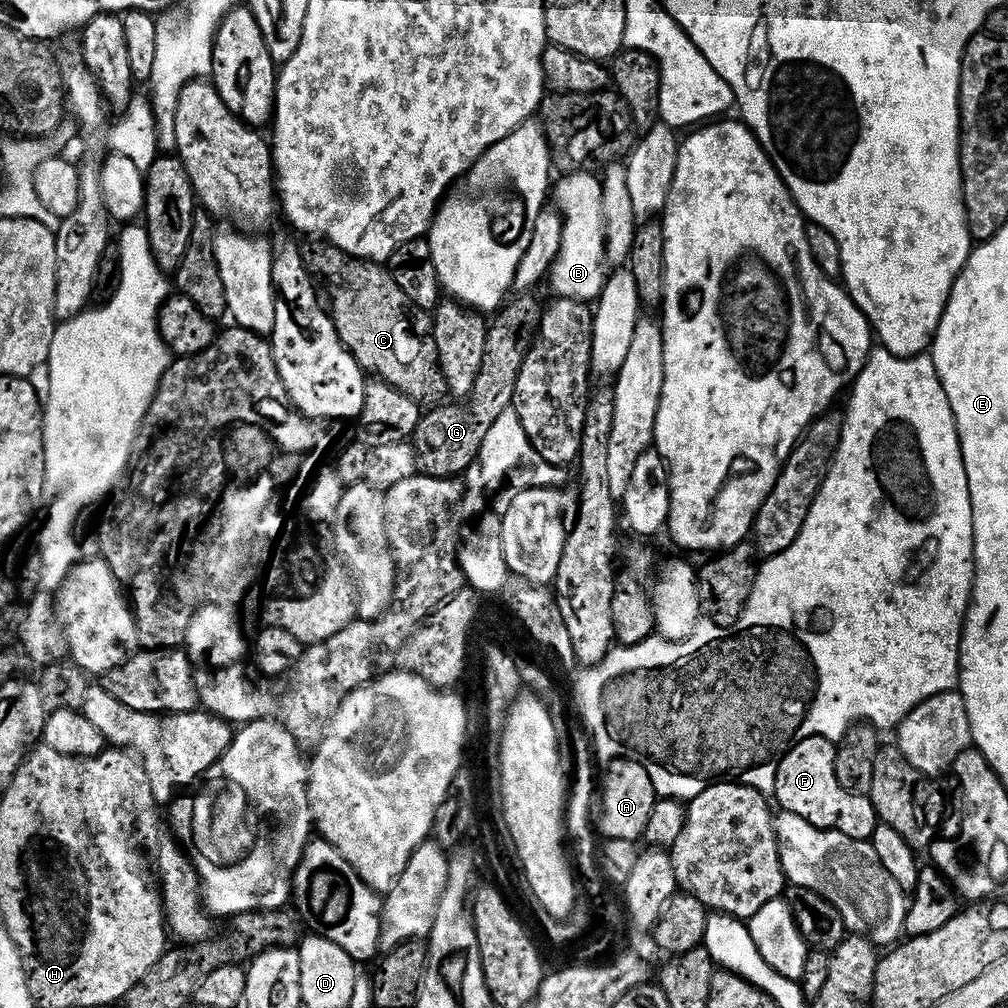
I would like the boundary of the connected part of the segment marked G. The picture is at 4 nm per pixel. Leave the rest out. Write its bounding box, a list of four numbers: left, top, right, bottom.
[410,294,541,477]

